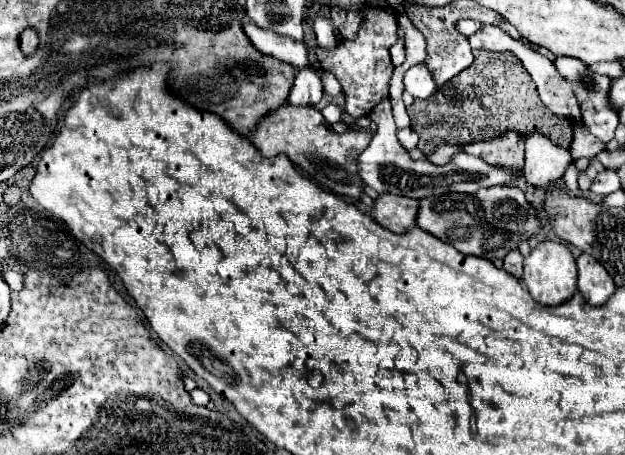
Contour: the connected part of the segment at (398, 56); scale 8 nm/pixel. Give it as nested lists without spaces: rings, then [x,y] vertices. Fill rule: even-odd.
[[[404,29],[398,31],[398,41],[390,49],[390,53],[392,53],[392,63],[394,65],[402,65],[404,63],[404,59],[406,59],[406,51],[404,51]]]

